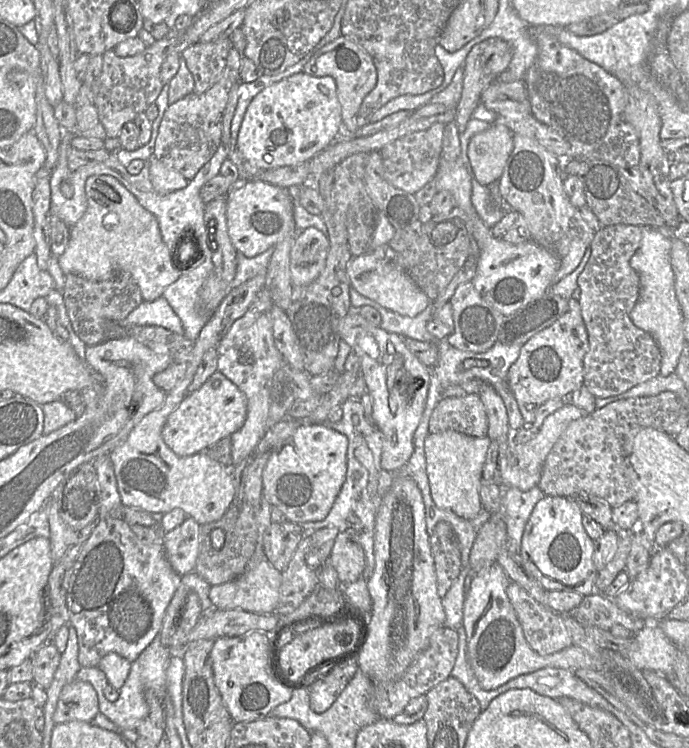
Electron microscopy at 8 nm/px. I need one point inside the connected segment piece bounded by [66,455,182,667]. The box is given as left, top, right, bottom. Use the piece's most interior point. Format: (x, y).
(119, 588)

